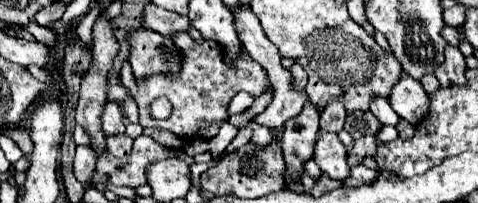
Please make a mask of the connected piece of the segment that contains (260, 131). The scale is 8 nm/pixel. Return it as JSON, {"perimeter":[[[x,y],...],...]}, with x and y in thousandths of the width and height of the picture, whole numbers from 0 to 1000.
{"perimeter":[[[521,601],[517,621],[529,640],[529,680],[525,680],[525,700],[546,709],[546,719],[550,719],[550,709],[567,709],[567,700],[575,700],[567,640],[559,640],[554,621],[542,621],[542,611],[533,611],[533,601]]]}

